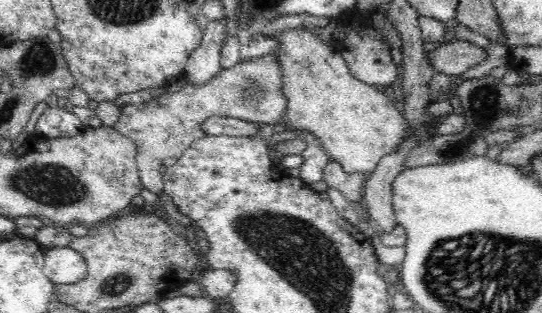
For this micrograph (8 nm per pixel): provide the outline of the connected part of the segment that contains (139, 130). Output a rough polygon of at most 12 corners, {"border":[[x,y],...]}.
{"border":[[275,53],[125,105],[114,129],[137,146],[142,185],[229,116],[283,123]]}

